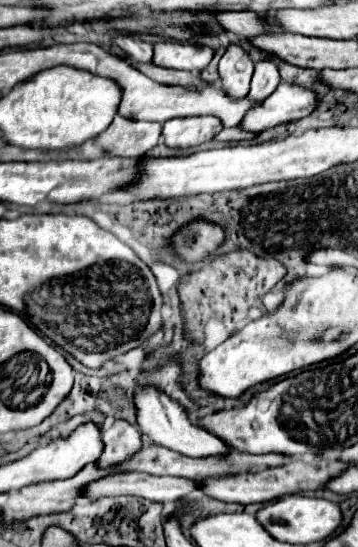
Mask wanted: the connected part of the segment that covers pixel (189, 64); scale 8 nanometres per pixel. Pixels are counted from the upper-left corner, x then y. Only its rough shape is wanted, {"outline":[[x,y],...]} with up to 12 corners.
{"outline":[[190,42],[154,44],[154,64],[202,70],[214,52]]}

